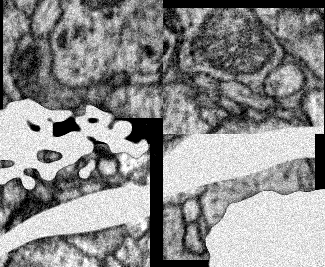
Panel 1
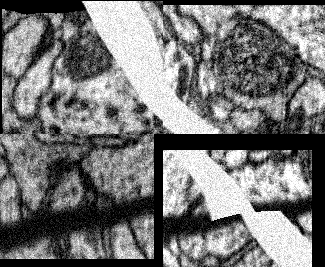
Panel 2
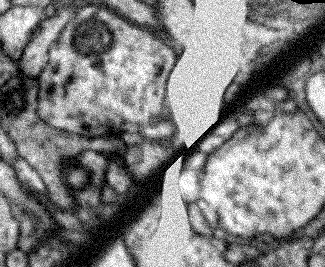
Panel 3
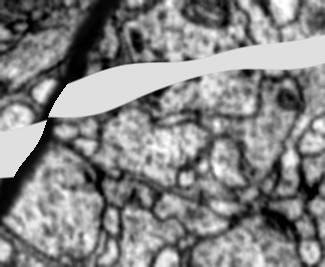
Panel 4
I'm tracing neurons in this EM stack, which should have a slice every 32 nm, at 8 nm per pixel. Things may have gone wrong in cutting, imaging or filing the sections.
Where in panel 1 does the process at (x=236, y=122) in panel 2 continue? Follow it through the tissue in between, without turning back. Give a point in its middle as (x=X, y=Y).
(x=236, y=91)

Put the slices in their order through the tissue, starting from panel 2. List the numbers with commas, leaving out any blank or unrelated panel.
2, 4, 1, 3

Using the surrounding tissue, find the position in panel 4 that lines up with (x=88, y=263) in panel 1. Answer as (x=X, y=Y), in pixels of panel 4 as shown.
(x=215, y=241)

